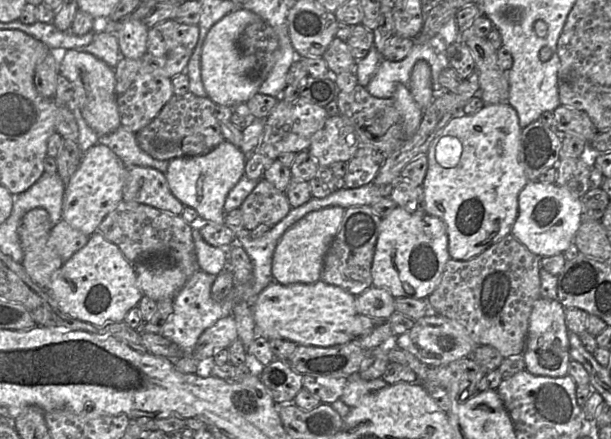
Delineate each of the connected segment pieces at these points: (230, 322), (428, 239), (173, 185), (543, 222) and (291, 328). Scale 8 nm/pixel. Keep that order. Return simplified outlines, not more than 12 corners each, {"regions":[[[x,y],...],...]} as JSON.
{"regions":[[[233,316],[200,335],[192,357],[212,358],[237,339]],[[381,220],[373,286],[426,299],[449,259],[444,222]],[[224,140],[171,159],[168,187],[201,219],[224,225],[246,160]],[[530,181],[511,233],[540,258],[562,254],[582,202]],[[272,281],[250,303],[258,336],[331,347],[356,337],[356,296]]]}

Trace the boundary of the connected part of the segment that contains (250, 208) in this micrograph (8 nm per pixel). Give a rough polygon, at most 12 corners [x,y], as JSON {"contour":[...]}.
{"contour":[[261,178],[240,206],[243,227],[274,226],[291,210]]}

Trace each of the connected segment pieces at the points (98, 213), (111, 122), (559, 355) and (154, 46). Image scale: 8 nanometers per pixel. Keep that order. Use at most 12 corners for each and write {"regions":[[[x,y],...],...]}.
{"regions":[[[106,145],[82,156],[62,219],[91,236],[123,200],[128,168]],[[75,49],[60,53],[86,123],[99,135],[121,126],[115,71]],[[534,303],[525,370],[566,376],[571,361],[565,308]],[[197,24],[149,28],[146,54],[172,79],[185,73]]]}

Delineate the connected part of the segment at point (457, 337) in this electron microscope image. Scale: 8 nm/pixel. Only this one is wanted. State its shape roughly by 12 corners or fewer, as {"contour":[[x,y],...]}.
{"contour":[[426,315],[393,343],[429,367],[470,357],[462,325]]}

